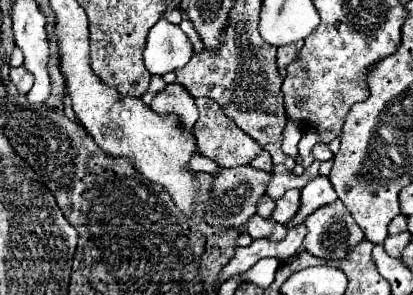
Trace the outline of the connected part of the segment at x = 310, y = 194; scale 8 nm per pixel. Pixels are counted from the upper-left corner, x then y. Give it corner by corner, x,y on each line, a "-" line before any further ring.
318,175
316,179
308,181
308,185
302,189
300,213
292,219
292,223
288,223
288,227
290,227
290,225
298,225
298,223
304,221
310,213
314,213
316,209
320,209
320,207
324,207
324,205
328,205
328,203
332,203
332,201
336,201
336,199
338,199
338,197
336,197
336,191
334,191
330,179
324,177
324,175

